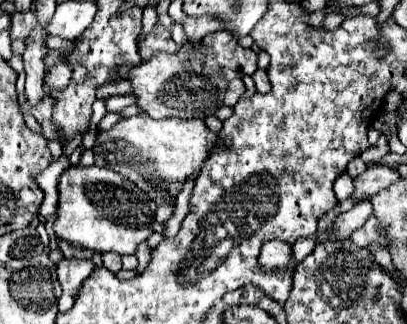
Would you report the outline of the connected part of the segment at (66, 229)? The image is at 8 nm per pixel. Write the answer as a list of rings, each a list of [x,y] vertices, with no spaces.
[[[69,166],[61,174],[57,182],[57,190],[59,190],[59,202],[57,202],[57,218],[55,218],[53,228],[59,238],[71,244],[77,244],[81,248],[91,248],[97,252],[117,252],[123,256],[123,254],[135,254],[137,246],[153,234],[151,224],[155,222],[157,204],[149,200],[149,196],[141,192],[135,184],[131,184],[129,180],[125,180],[123,176],[119,176],[117,172],[109,168]]]

